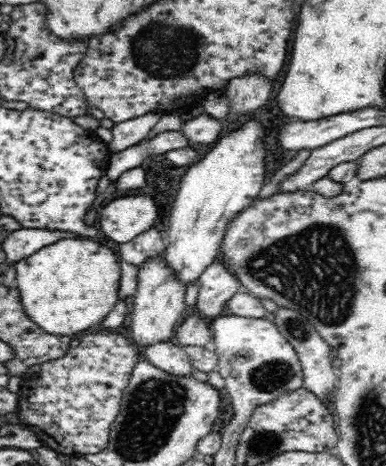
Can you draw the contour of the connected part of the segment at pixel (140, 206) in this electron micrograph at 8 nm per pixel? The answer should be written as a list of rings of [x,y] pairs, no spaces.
[[[137,194],[110,201],[102,209],[98,225],[109,239],[122,244],[153,228],[157,217],[157,204],[151,198]]]

